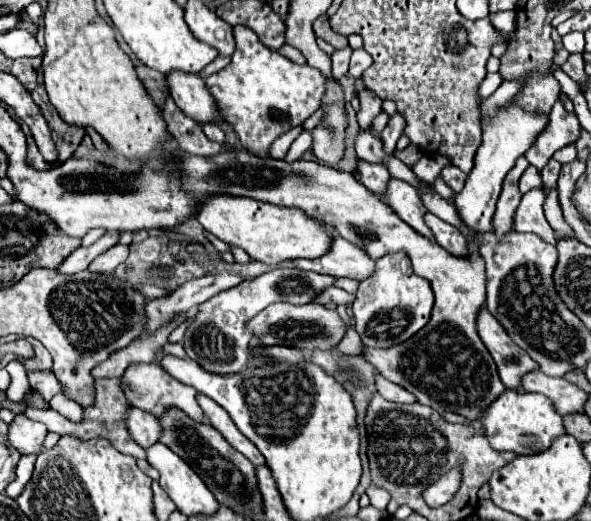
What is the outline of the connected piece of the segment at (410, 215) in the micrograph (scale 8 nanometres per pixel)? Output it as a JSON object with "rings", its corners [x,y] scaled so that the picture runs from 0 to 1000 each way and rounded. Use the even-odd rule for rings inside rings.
{"rings":[[[660,340],[657,351],[653,351],[653,367],[646,370],[646,382],[650,382],[650,386],[670,405],[670,413],[673,413],[680,424],[687,424],[697,440],[704,440],[707,447],[721,451],[724,459],[734,459],[734,455],[728,451],[728,440],[721,436],[721,428],[717,428],[717,420],[714,420],[714,413],[721,409],[721,397],[717,397],[717,390],[714,390],[707,367],[704,367],[694,351],[687,351],[687,347],[680,347],[680,344]]]}

